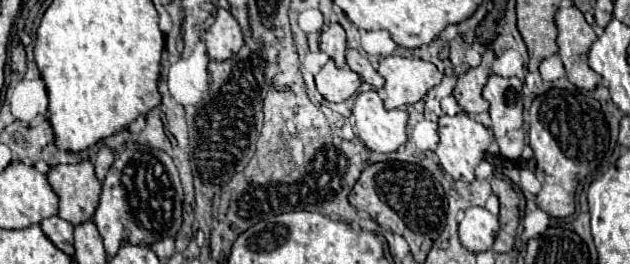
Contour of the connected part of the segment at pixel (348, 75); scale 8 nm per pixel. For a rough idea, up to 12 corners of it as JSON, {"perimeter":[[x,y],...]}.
{"perimeter":[[332,59],[316,79],[320,95],[332,103],[346,101],[362,83],[348,67]]}

